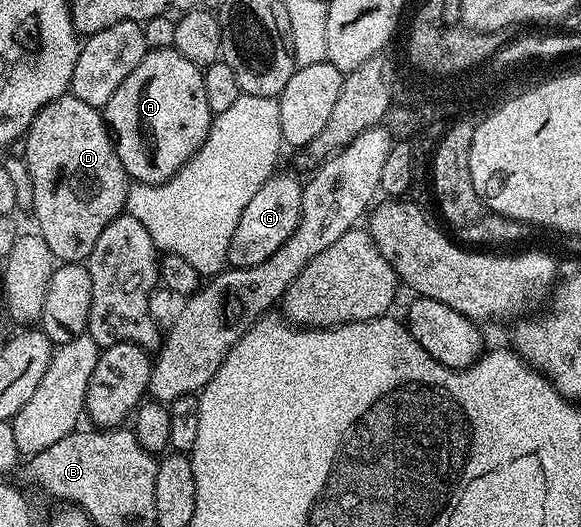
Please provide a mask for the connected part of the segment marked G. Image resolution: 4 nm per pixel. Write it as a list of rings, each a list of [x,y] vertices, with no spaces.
[[[276,173],[265,181],[265,185],[261,185],[261,189],[257,189],[257,193],[253,193],[253,201],[249,201],[239,215],[227,250],[227,263],[232,268],[261,265],[261,261],[273,257],[273,253],[277,253],[277,249],[289,241],[301,217],[303,189],[304,184],[298,183],[293,176]]]

